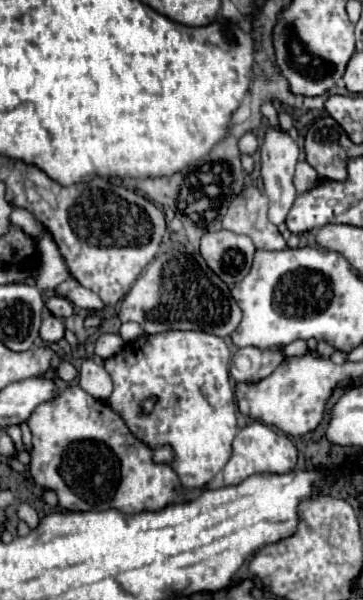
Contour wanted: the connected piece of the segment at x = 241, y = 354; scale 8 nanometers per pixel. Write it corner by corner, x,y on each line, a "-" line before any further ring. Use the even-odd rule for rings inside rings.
239,348
233,354
231,360
231,378
235,382
245,382
245,384
255,384
269,374
273,374
285,360
285,354
281,348

